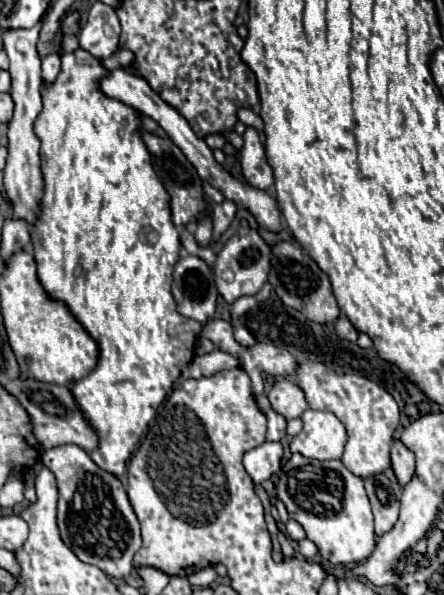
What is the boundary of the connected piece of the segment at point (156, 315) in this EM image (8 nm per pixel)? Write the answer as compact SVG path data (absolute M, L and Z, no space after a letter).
M77 49L69 55L61 55L61 73L57 77L57 81L53 85L45 85L43 87L43 111L39 115L39 119L35 121L35 133L41 139L41 173L43 173L43 197L39 203L39 215L37 221L31 225L31 243L33 243L33 253L35 253L35 263L37 263L37 277L45 289L45 293L51 299L63 301L69 311L73 313L73 317L85 327L85 331L95 339L95 343L99 345L99 361L97 367L85 375L79 381L71 383L71 393L75 399L75 405L79 407L79 411L83 413L83 417L87 419L87 423L91 425L91 429L97 433L97 449L91 451L91 459L107 473L113 473L117 477L121 477L127 471L129 459L139 443L139 439L143 437L143 433L149 427L149 421L157 415L159 405L163 403L163 399L167 397L167 391L173 389L173 383L177 381L177 377L181 375L181 369L185 363L189 363L193 359L193 349L195 349L195 341L197 335L201 331L201 323L193 321L193 319L185 319L183 315L177 313L175 309L175 301L171 297L171 283L173 283L173 267L179 259L179 233L171 221L171 211L169 211L169 195L163 187L163 183L159 181L153 165L151 165L151 155L147 151L147 147L141 141L141 127L139 127L139 117L137 111L105 97L99 89L97 89L97 81L107 75L107 71L101 67L99 59L93 55L87 55L87 51Z

